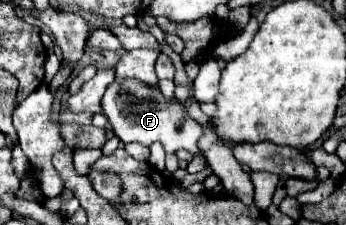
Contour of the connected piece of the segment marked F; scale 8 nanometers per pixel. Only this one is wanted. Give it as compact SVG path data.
M126 78L124 82L114 80L102 98L102 112L108 118L108 124L112 126L114 134L124 142L138 142L142 146L150 146L152 142L160 142L168 154L174 154L178 150L188 150L194 156L200 156L202 160L204 154L198 148L198 140L204 134L204 128L188 116L186 104L178 102L172 98L170 102L162 96L160 88L152 88L138 78Z

